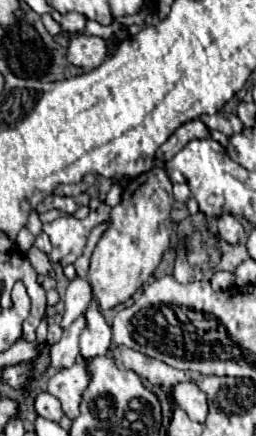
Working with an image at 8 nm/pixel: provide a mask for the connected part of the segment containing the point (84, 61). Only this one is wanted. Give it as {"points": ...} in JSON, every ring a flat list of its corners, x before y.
{"points":[[79,34,71,40,67,48,67,58,71,64,81,68,97,68,107,54,107,42,99,36,87,36]]}

